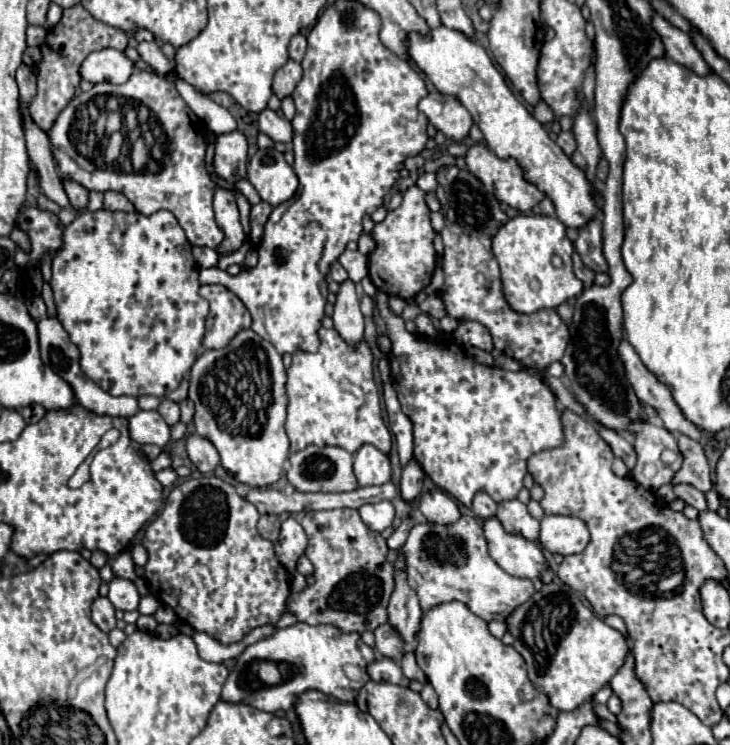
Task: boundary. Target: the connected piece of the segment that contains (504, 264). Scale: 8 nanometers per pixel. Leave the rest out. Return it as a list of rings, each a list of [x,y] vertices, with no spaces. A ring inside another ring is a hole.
[[[527,216],[511,218],[493,236],[493,256],[501,268],[503,294],[515,312],[531,314],[541,308],[557,308],[565,300],[583,292],[583,282],[573,274],[571,254],[573,242],[567,238],[565,224],[555,216]]]

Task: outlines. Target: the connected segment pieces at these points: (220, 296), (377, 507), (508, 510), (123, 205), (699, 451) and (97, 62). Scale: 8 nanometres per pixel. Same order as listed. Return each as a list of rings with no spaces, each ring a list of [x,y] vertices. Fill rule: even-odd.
[[[201,286],[199,294],[209,300],[207,332],[203,338],[205,350],[225,348],[241,330],[251,328],[249,310],[225,286]]]
[[[389,500],[383,502],[375,502],[375,504],[365,504],[359,508],[359,514],[363,518],[363,522],[377,532],[383,532],[385,528],[389,528],[393,524],[395,518],[395,508]]]
[[[507,500],[507,502],[501,502],[497,506],[497,518],[499,522],[505,526],[505,530],[517,530],[517,534],[525,534],[525,538],[529,540],[537,540],[539,538],[539,520],[535,520],[529,512],[527,512],[527,506],[519,500]]]
[[[105,192],[105,202],[103,202],[105,210],[123,210],[123,212],[133,212],[133,204],[121,194],[121,192]]]
[[[693,440],[693,452],[685,452],[683,468],[673,478],[673,482],[677,482],[677,484],[693,484],[695,488],[699,488],[703,492],[709,492],[713,488],[711,476],[709,476],[709,464],[707,464],[703,448],[699,448],[699,446],[701,444],[697,440]]]
[[[103,48],[89,58],[85,58],[81,66],[81,78],[97,84],[97,82],[111,82],[111,84],[125,84],[133,74],[135,64],[125,56],[123,50]]]

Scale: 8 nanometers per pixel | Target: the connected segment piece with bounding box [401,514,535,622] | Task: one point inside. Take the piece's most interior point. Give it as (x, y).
(443, 563)

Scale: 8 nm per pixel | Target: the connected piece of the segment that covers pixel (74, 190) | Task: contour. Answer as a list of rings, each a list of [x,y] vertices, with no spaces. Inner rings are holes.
[[[69,178],[63,180],[63,188],[65,188],[71,204],[73,204],[75,208],[79,208],[79,210],[85,210],[87,200],[89,200],[89,190],[87,190],[85,186],[81,186],[79,182],[73,182],[73,180],[69,180]]]

